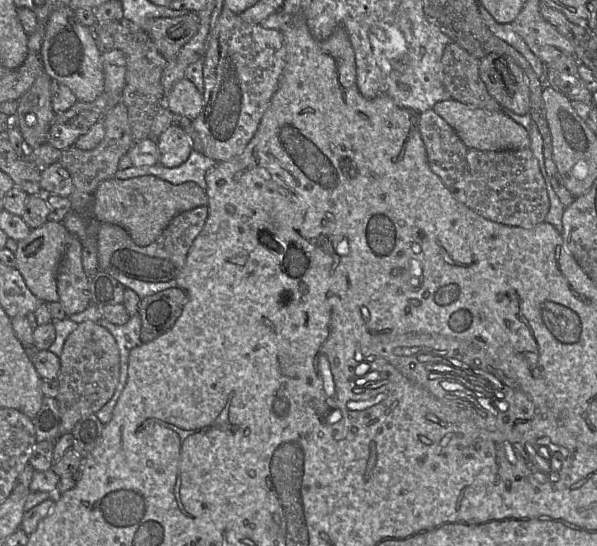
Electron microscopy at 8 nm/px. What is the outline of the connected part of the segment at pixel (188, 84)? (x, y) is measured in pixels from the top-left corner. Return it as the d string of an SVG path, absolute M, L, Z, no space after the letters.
M184 77L174 84L166 97L165 105L172 113L194 120L202 110L203 94L193 82Z

